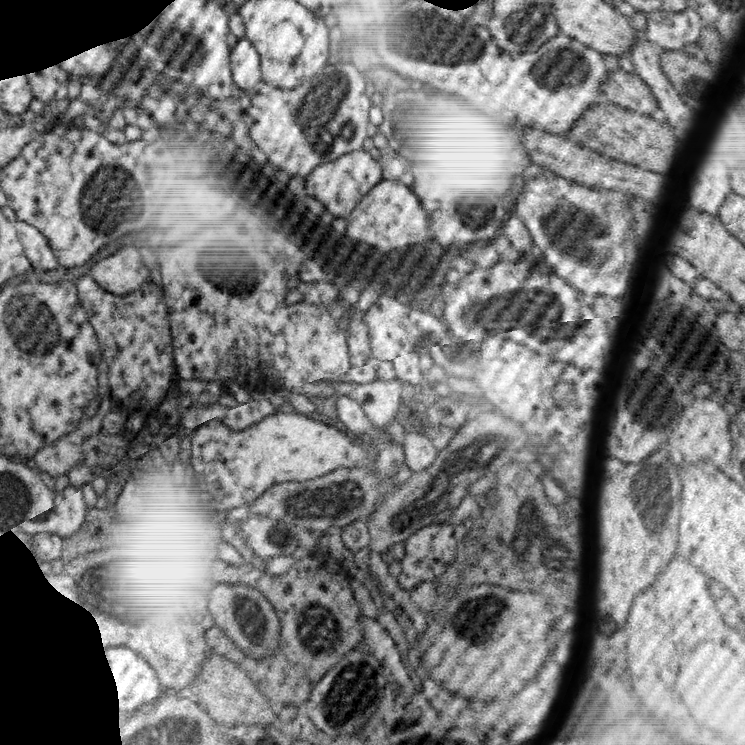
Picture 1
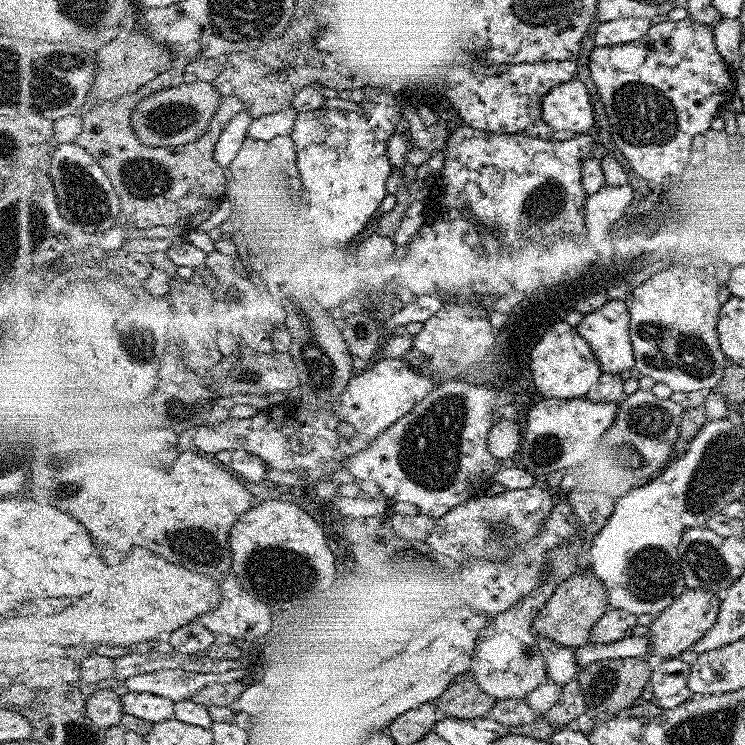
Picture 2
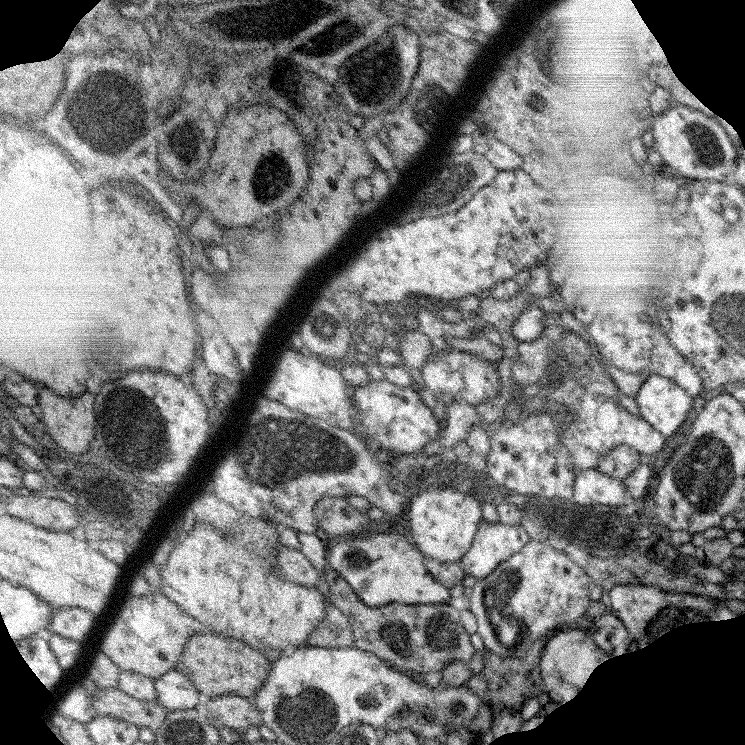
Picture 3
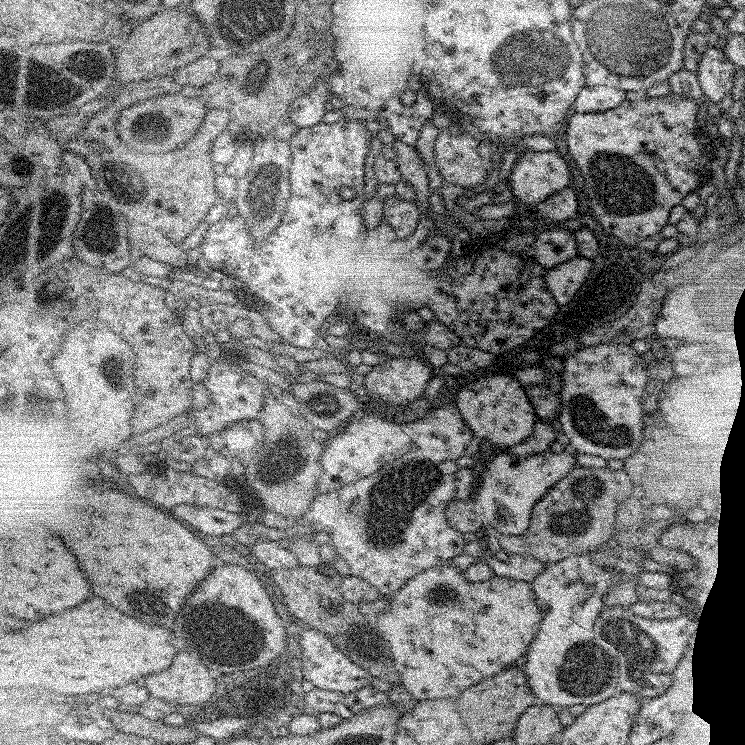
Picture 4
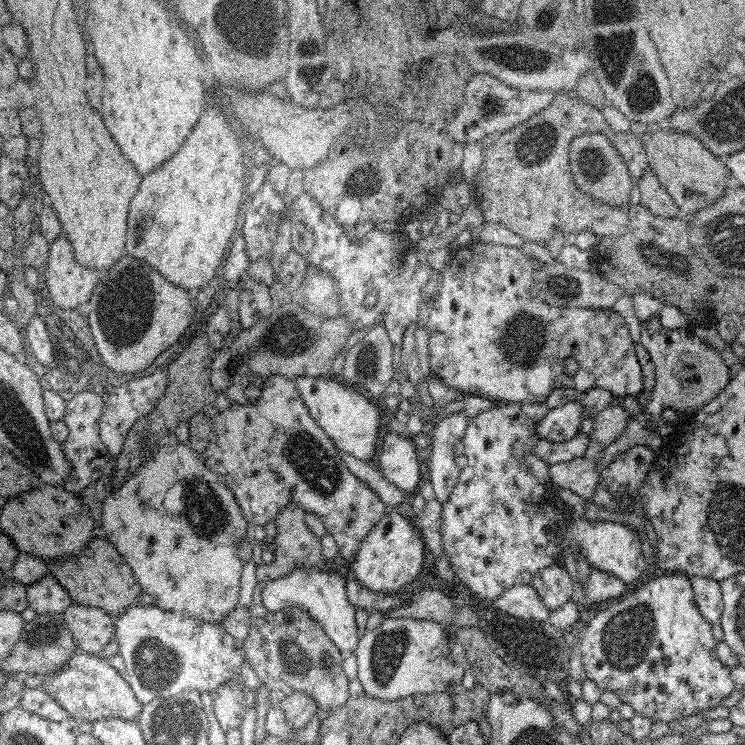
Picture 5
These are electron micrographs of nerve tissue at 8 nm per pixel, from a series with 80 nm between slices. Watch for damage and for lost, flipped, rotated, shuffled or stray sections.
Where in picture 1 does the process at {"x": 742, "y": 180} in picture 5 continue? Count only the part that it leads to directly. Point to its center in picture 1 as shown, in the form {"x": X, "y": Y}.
{"x": 126, "y": 679}

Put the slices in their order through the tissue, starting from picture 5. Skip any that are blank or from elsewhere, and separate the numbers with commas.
5, 4, 3, 2, 1

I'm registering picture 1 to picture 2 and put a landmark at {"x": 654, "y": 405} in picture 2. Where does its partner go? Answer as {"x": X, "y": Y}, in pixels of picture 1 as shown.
{"x": 391, "y": 118}

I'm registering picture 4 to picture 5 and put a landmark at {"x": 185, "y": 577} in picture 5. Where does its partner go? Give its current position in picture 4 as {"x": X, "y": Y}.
{"x": 501, "y": 628}

